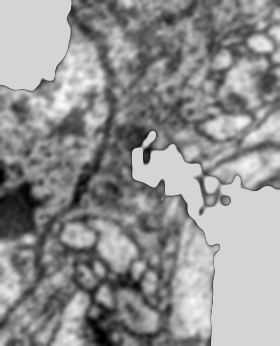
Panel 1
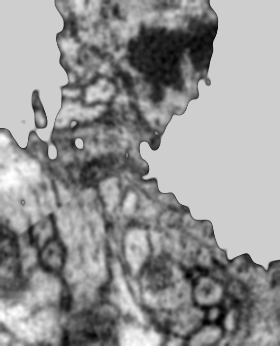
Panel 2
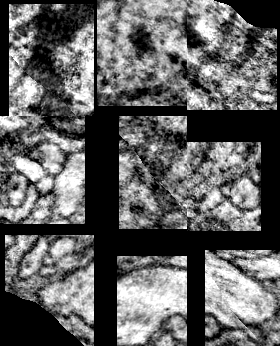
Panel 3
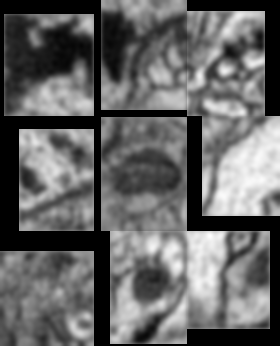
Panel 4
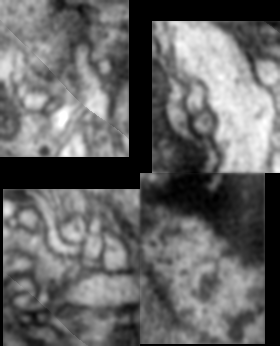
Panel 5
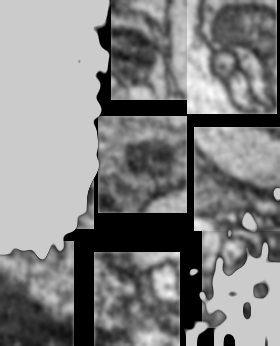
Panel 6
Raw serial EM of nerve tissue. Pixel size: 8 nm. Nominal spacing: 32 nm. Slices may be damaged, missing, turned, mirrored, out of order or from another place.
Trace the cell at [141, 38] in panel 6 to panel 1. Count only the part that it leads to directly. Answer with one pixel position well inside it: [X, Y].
[241, 85]

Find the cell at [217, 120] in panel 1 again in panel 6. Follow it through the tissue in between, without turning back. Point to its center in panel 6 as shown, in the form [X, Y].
[157, 77]

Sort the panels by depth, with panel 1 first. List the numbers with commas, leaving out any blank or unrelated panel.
1, 2, 4, 3, 5, 6

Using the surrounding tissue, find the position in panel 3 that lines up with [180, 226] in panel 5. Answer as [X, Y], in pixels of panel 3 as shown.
[76, 51]

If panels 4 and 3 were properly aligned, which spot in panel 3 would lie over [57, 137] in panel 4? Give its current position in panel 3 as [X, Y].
[137, 29]

